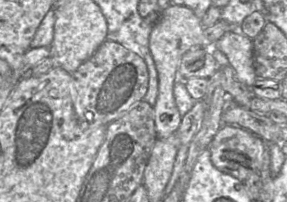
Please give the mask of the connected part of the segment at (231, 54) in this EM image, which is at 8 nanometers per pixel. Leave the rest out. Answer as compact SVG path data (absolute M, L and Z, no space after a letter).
M227 31L213 46L223 52L238 79L250 88L257 79L252 40L242 32Z

